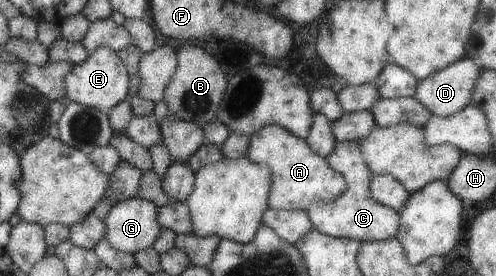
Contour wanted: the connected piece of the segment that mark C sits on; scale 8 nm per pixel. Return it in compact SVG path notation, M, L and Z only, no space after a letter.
M353 141L338 142L337 148L329 154L327 160L339 174L346 178L348 188L343 196L337 197L334 201L311 204L306 213L313 228L335 238L350 238L361 243L395 238L401 226L401 214L372 197L370 186L374 174L367 166L358 143Z

